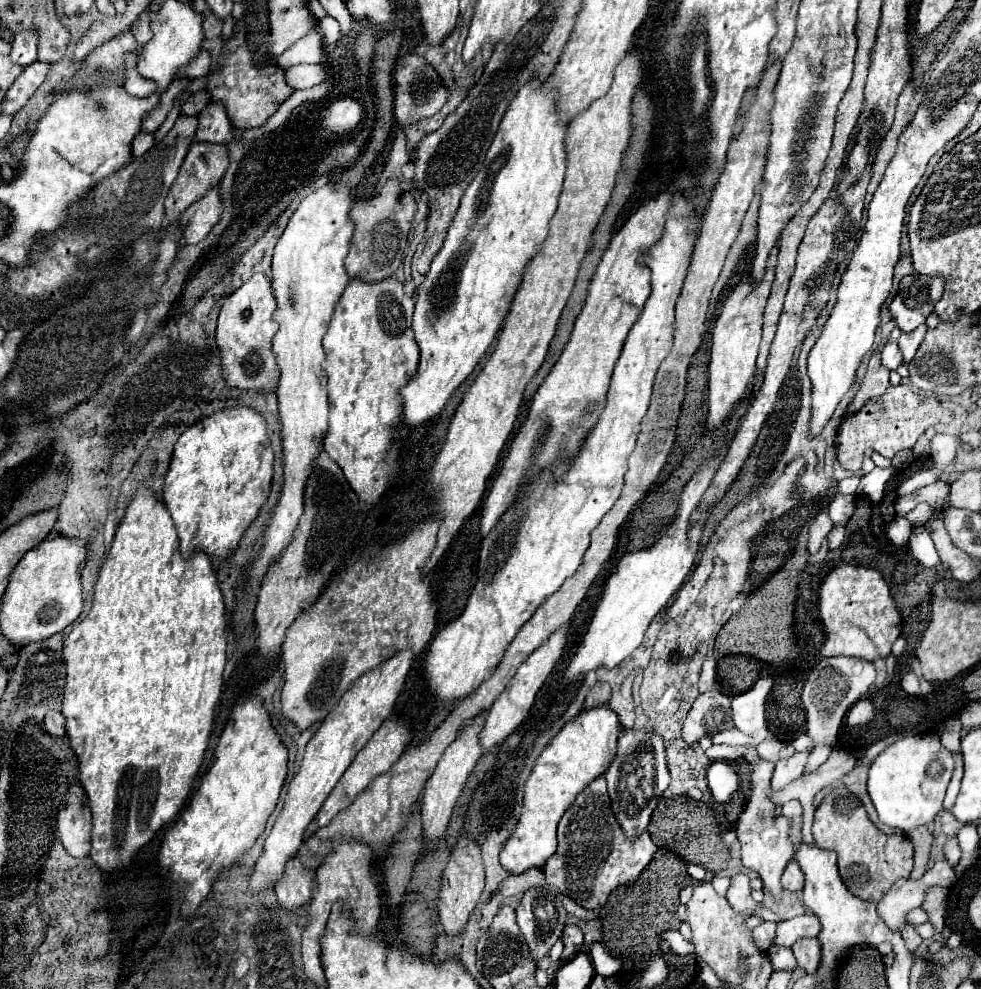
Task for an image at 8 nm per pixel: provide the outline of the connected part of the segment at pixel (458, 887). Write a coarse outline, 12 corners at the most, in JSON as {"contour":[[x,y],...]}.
{"contour":[[460,838],[442,874],[440,922],[458,936],[484,890],[476,842]]}

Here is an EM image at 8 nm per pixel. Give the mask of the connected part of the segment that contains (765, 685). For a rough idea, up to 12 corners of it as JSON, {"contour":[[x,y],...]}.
{"contour":[[760,678],[732,698],[732,720],[754,736],[752,746],[772,736],[764,702],[772,678]]}

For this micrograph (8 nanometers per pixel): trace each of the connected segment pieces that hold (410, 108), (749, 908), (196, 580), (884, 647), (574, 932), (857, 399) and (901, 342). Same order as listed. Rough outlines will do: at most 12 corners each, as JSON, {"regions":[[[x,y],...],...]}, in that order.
{"regions":[[[424,58],[396,66],[394,116],[408,126],[448,94]],[[736,874],[726,896],[732,910],[762,920],[780,916],[754,902],[748,876]],[[134,492],[64,642],[90,858],[182,808],[222,690],[210,556]],[[838,566],[822,582],[818,658],[886,658],[902,618],[884,576]],[[566,926],[562,962],[576,956],[582,946],[582,930]],[[880,346],[868,362],[860,390],[848,404],[844,416],[858,412],[870,398],[888,388],[888,370],[880,362]],[[928,326],[898,338],[904,362],[910,362],[922,344]]]}

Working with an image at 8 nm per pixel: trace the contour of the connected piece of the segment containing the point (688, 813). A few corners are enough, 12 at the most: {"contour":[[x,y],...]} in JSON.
{"contour":[[688,796],[660,798],[656,846],[712,874],[728,866],[714,812]]}

